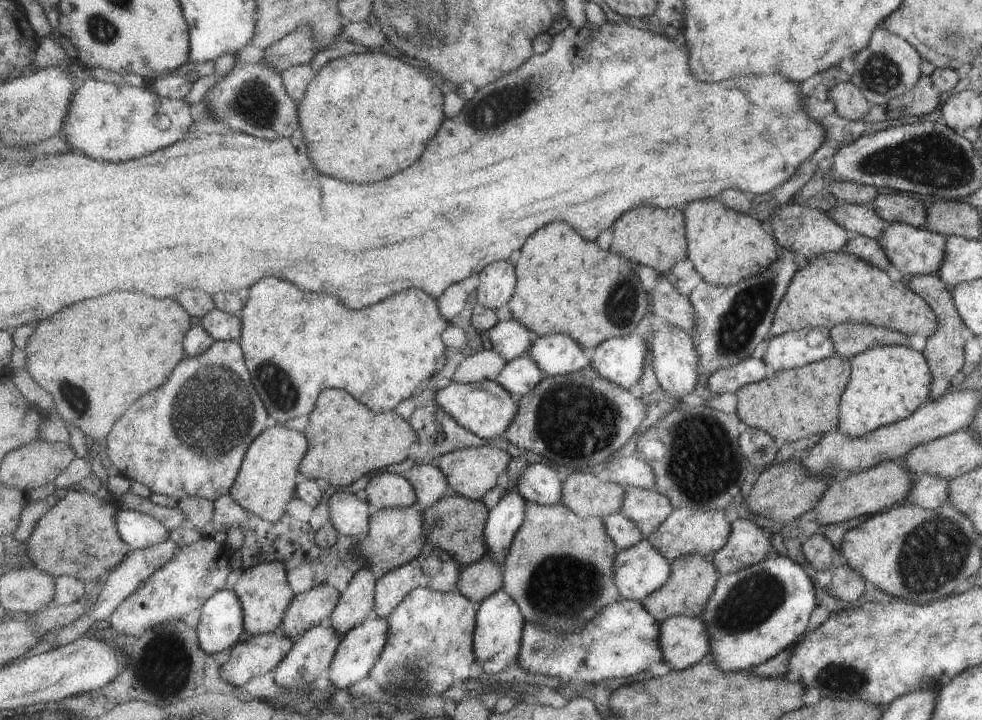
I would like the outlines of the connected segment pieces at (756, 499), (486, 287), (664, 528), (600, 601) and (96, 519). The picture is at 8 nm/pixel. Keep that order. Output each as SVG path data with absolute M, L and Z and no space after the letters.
M798 462L787 464L787 466L769 465L753 482L749 494L742 498L741 506L749 514L757 514L782 525L790 524L798 521L800 514L812 509L814 502L820 497L827 484L817 477L807 475Z
M497 262L485 268L477 287L479 304L488 309L497 310L508 306L516 291L517 276L515 266L511 262Z
M690 508L675 509L667 520L660 524L645 538L671 562L685 555L699 555L710 558L715 552L727 543L731 525L725 522L722 511L698 511Z
M527 503L524 523L517 531L504 566L504 590L516 600L525 619L541 623L548 631L553 628L563 632L580 631L605 607L621 599L618 586L614 583L614 564L618 552L619 548L609 536L601 517L577 516L563 503Z
M69 491L37 523L27 542L28 555L37 568L56 579L69 575L92 584L105 572L111 572L133 550L120 535L116 525L118 500L85 491Z

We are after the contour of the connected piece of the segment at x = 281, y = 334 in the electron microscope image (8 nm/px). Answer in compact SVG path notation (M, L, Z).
M265 278L265 280L259 280L251 286L251 294L249 294L249 302L245 304L241 312L242 320L242 333L240 336L240 345L244 349L245 362L248 364L249 372L253 378L253 384L257 388L257 392L261 392L261 398L263 398L265 404L269 404L269 414L272 422L279 422L281 425L285 424L288 420L296 419L299 416L309 416L317 404L317 394L321 394L321 390L325 388L343 388L347 390L349 394L357 396L357 400L361 400L363 404L367 404L369 408L373 408L373 412L389 412L389 410L395 410L401 402L411 399L411 396L415 392L422 392L423 387L427 382L434 380L438 360L441 357L445 357L448 350L448 345L443 340L443 334L445 329L451 325L446 321L441 313L438 311L438 306L435 304L435 300L423 292L423 290L407 290L407 292L399 292L397 296L391 296L387 298L385 302L379 302L375 306L367 306L367 308L361 308L361 310L349 310L335 298L335 296L327 296L327 294L309 294L309 292L303 292L299 290L295 284L289 284L285 280L279 280L279 278Z

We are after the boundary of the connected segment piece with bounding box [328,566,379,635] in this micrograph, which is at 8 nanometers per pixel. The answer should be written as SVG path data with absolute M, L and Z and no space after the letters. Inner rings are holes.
M367 566L355 572L348 589L341 594L340 602L328 620L338 634L346 635L373 616L378 581Z

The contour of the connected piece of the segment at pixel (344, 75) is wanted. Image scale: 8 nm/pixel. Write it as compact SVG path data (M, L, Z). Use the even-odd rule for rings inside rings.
M370 50L329 61L316 73L305 96L296 103L300 128L309 144L309 158L315 162L317 172L357 184L379 182L413 166L445 120L443 94L421 68Z

